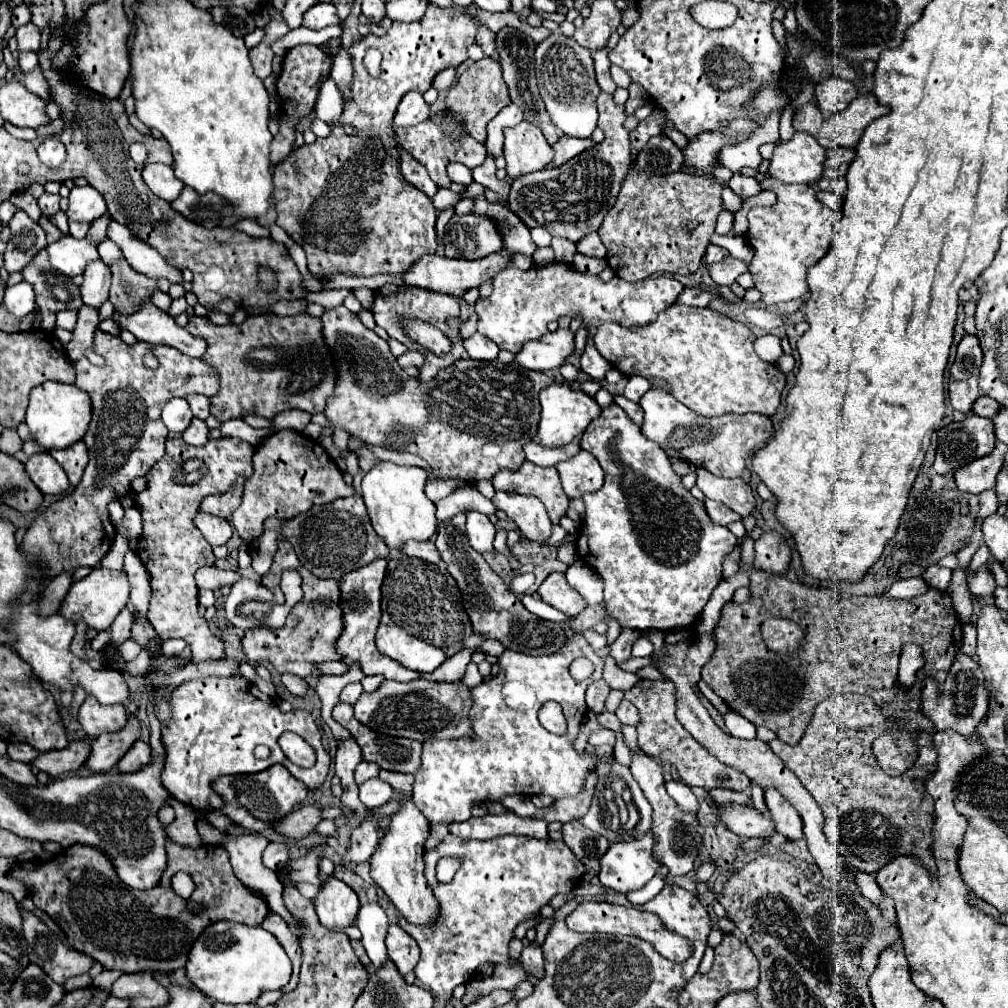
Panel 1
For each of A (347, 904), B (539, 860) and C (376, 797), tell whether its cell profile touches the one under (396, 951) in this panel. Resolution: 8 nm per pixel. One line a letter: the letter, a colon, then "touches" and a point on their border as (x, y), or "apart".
A: apart
B: touches (414, 940)
C: apart

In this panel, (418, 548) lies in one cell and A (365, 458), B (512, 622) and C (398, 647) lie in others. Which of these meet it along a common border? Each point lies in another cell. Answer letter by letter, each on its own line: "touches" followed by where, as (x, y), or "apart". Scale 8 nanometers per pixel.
A: apart
B: touches (438, 550)
C: touches (419, 558)

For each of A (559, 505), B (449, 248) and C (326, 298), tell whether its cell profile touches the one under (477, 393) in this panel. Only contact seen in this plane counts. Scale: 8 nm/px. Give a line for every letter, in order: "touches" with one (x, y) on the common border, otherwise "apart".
A: touches (508, 468)
B: apart
C: touches (333, 306)

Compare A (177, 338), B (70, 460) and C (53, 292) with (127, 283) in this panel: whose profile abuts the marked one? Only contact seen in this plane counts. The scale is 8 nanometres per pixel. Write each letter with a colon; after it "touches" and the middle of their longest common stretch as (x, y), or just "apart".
A: touches (134, 311)
B: apart
C: apart

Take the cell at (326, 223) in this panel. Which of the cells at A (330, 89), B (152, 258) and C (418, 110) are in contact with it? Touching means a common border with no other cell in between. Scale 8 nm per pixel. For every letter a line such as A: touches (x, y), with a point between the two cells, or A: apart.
A: touches (341, 112)
B: apart
C: touches (400, 101)

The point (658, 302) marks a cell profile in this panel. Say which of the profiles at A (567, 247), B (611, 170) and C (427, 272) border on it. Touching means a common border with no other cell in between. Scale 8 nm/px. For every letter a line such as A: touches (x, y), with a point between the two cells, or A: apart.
A: touches (562, 262)
B: apart
C: touches (500, 270)

